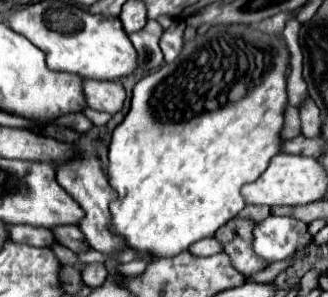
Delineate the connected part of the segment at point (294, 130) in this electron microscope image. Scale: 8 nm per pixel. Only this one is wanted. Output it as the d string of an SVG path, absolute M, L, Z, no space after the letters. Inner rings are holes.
M296 107L286 109L286 125L282 129L282 139L294 139L300 135L300 111Z

